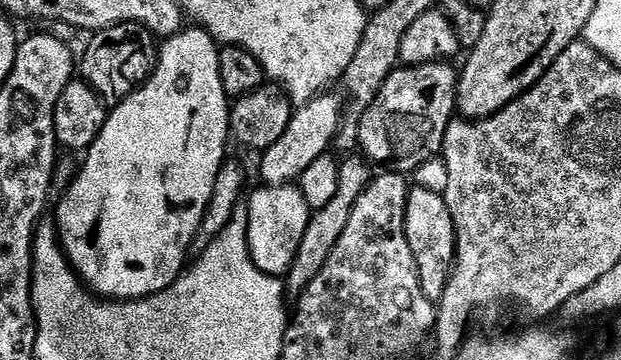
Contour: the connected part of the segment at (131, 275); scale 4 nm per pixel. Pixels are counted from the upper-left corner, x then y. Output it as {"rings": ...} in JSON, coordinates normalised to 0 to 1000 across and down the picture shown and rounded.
{"rings":[[[301,75],[293,92],[267,106],[261,117],[256,167],[242,219],[224,239],[217,256],[209,258],[206,269],[196,272],[187,289],[192,292],[187,303],[184,294],[174,311],[172,339],[163,375],[156,375],[156,386],[147,400],[147,411],[138,417],[132,439],[135,442],[134,472],[129,481],[126,472],[124,489],[106,517],[108,539],[97,553],[95,583],[90,586],[89,606],[85,606],[95,650],[95,678],[101,683],[101,703],[129,781],[161,831],[224,836],[229,825],[245,825],[272,800],[291,767],[303,733],[301,700],[306,697],[308,678],[312,675],[314,656],[319,653],[320,633],[327,625],[327,600],[332,597],[333,578],[340,569],[340,544],[348,544],[349,486],[367,433],[366,378],[370,369],[374,378],[375,369],[375,292],[356,231],[353,142],[354,128],[348,106],[338,103],[332,81],[325,75]]]}

